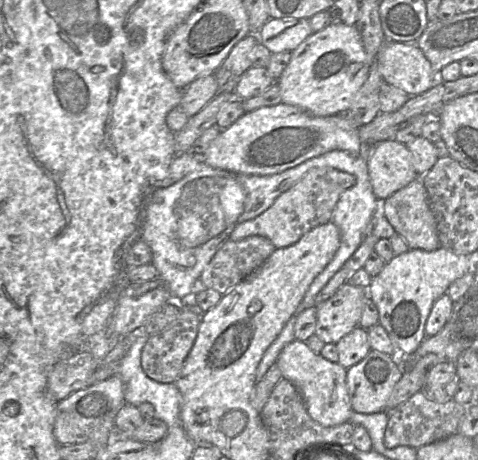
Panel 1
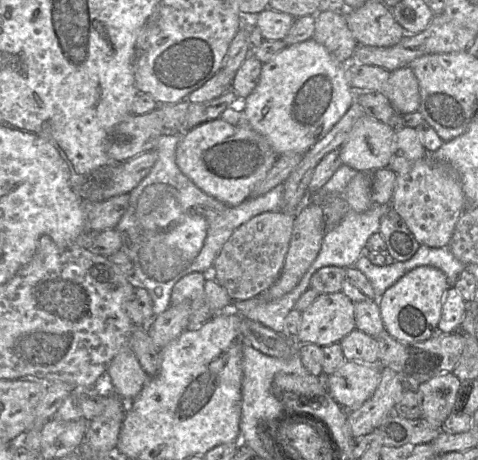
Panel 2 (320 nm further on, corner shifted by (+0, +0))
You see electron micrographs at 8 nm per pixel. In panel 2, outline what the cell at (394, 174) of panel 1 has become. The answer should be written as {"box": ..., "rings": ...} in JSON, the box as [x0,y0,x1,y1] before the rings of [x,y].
{"box":[339,114,394,172],"rings":[[[364,114],[339,148],[342,164],[362,172],[388,167],[394,134],[393,128]]]}

